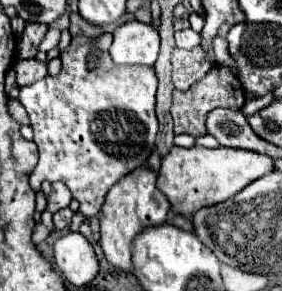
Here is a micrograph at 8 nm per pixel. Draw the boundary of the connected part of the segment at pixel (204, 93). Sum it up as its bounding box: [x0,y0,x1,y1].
[172,64,244,136]

